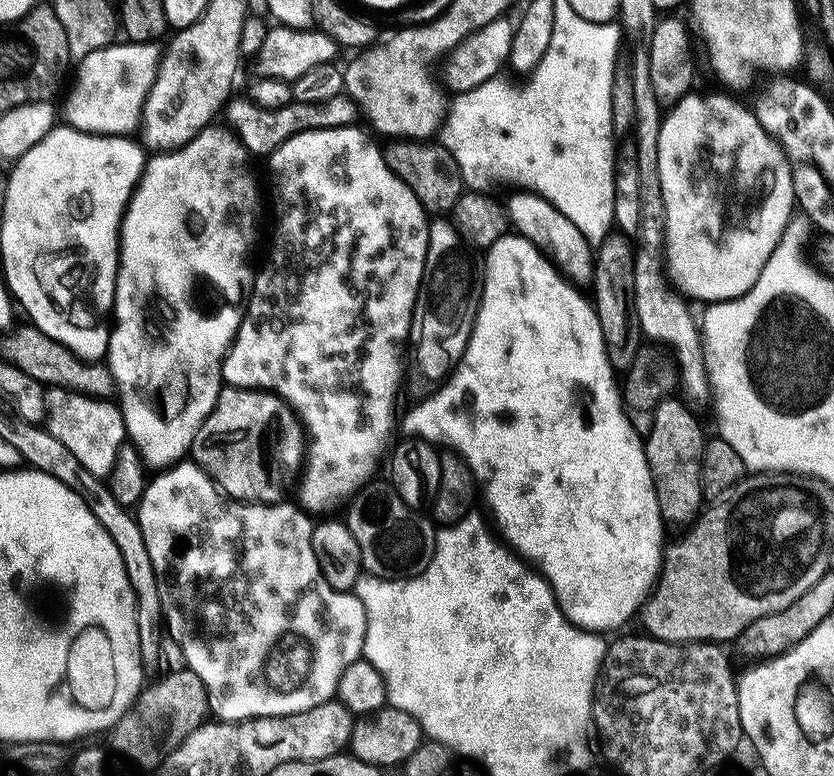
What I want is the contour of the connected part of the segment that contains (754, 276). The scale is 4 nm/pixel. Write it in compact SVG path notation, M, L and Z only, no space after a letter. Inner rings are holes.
M693 90L684 97L682 106L672 106L667 109L661 122L661 132L658 134L658 178L662 182L662 202L664 203L664 267L667 279L672 288L683 294L689 301L719 302L733 300L746 294L758 282L758 274L762 274L762 266L774 254L774 246L782 238L786 226L794 215L796 195L792 185L792 165L787 162L768 164L768 131L761 126L751 107L743 108L736 100L728 96L699 96L699 91Z

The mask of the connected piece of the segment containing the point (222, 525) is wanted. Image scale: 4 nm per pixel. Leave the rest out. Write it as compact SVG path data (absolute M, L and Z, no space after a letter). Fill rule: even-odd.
M181 462L173 464L171 468L165 468L159 474L153 475L144 488L134 515L140 523L142 538L145 539L146 550L149 551L150 562L153 563L154 574L157 578L157 586L160 595L164 598L176 596L173 604L163 605L163 623L166 625L167 635L179 640L184 651L184 663L187 668L198 678L202 678L202 684L206 686L210 712L217 721L221 720L253 720L255 716L289 716L310 710L322 702L333 699L338 686L338 678L342 678L342 670L350 666L350 662L361 659L366 638L366 610L362 602L352 592L339 592L330 586L322 578L322 570L318 566L318 558L314 558L314 546L312 545L312 529L314 520L309 513L301 510L295 503L281 502L279 504L245 504L238 500L229 500L212 479L202 471L195 462ZM215 568L229 568L232 577L228 584L232 587L232 597L228 605L223 608L220 604L212 604L204 612L204 633L201 636L192 636L192 628L188 624L180 624L184 620L184 612L188 612L195 602L196 596L188 588L180 588L176 580L172 580L172 572L181 572L184 576L208 576Z

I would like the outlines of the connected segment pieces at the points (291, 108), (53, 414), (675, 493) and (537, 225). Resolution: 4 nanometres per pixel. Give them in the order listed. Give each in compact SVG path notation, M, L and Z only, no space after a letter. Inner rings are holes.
M346 94L334 98L325 98L322 102L293 100L286 106L278 106L278 110L266 110L247 98L235 100L233 99L227 105L226 116L228 112L229 120L227 123L230 125L231 131L236 133L237 138L243 142L244 147L253 157L267 158L271 156L274 150L278 150L278 146L282 146L282 142L294 138L294 134L302 134L310 130L334 130L335 128L353 127L359 121L356 119L361 119L362 116L359 105Z
M49 387L44 394L46 403L46 427L86 470L90 470L92 476L107 478L110 470L114 466L114 458L118 458L118 450L126 442L126 433L124 430L124 415L121 414L119 407L111 399L97 398L94 396L83 396L81 392L69 392L67 388Z
M669 398L651 413L652 425L648 428L648 436L646 432L644 453L658 494L662 518L669 525L688 526L699 517L706 500L704 485L700 483L706 435L700 429L695 414L687 408L689 405L684 404L679 404L676 398Z
M523 190L515 193L506 201L507 216L511 227L521 236L525 236L529 242L543 250L548 259L562 270L563 275L571 283L577 286L588 286L592 283L592 272L594 269L594 248L589 237L582 234L562 210L558 210L549 200L543 200L541 196ZM585 284L585 285L584 285Z

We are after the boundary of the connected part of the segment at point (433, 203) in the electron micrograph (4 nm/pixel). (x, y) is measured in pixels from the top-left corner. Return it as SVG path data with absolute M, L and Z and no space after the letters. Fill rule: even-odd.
M392 138L383 145L382 151L390 170L394 170L394 174L402 178L402 182L406 182L410 190L414 190L418 202L429 214L451 213L460 196L466 191L458 162L454 162L450 149L439 142Z

